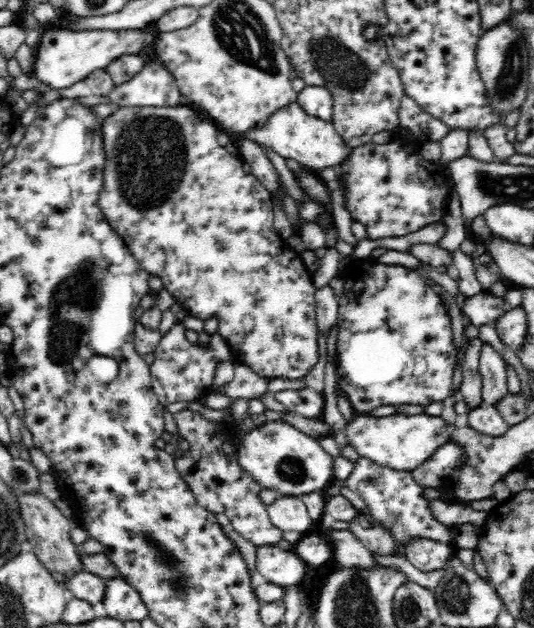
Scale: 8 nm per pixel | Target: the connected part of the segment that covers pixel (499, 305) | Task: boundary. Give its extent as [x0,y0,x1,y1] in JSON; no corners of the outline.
[465,291,512,327]

